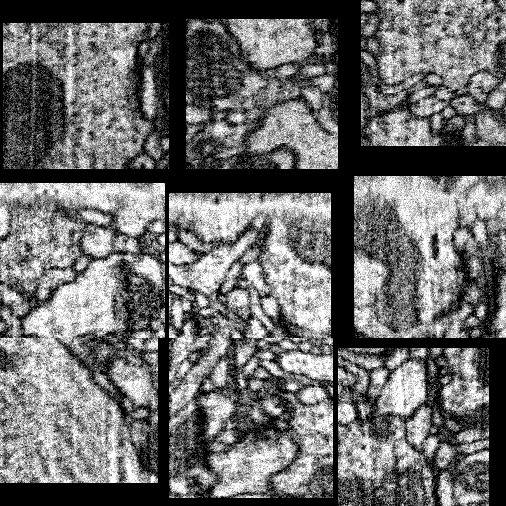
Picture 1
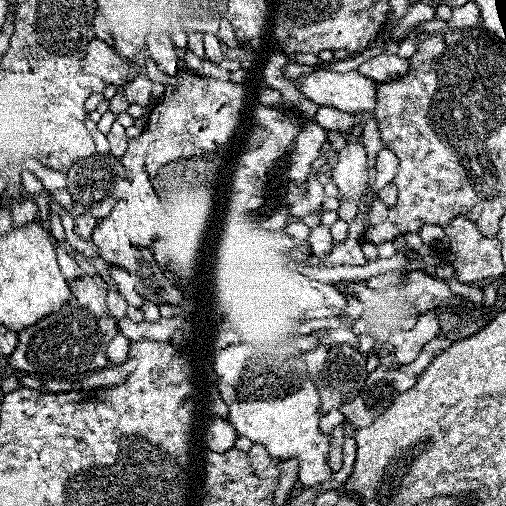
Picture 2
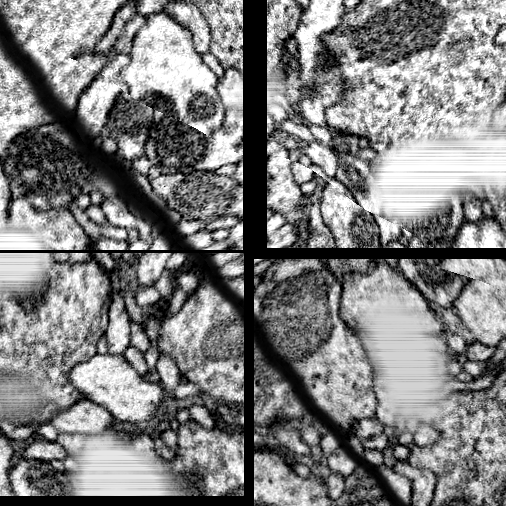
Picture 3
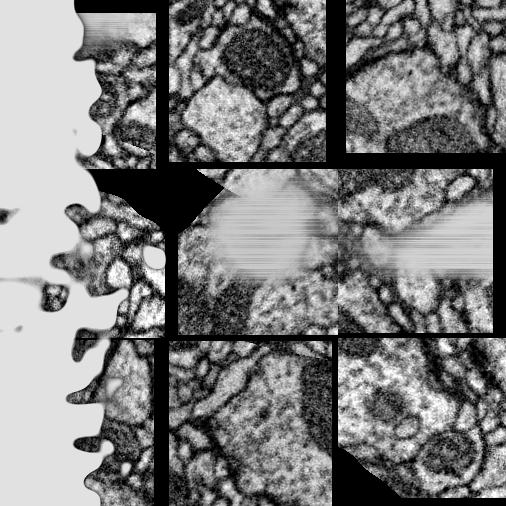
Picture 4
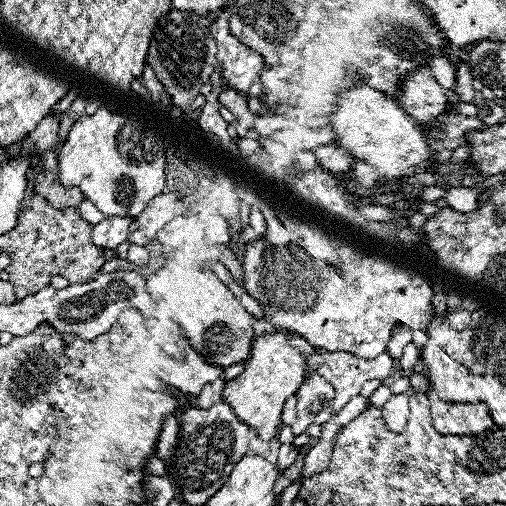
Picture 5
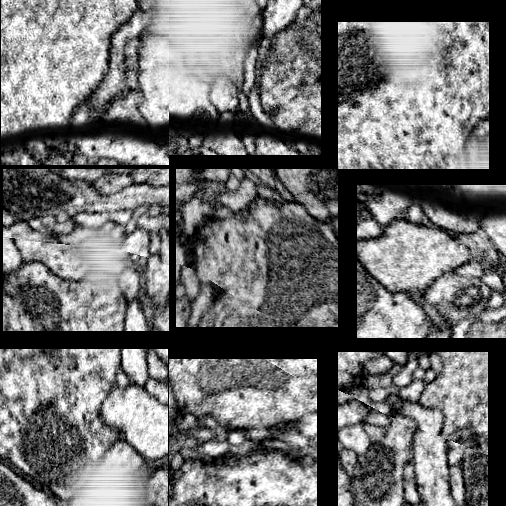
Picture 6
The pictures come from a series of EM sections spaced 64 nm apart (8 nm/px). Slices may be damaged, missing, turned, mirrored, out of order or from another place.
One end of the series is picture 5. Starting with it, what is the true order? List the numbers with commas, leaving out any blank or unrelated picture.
5, 3, 6, 1, 2, 4

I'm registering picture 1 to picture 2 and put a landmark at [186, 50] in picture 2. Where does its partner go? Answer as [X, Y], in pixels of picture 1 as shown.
[475, 182]

